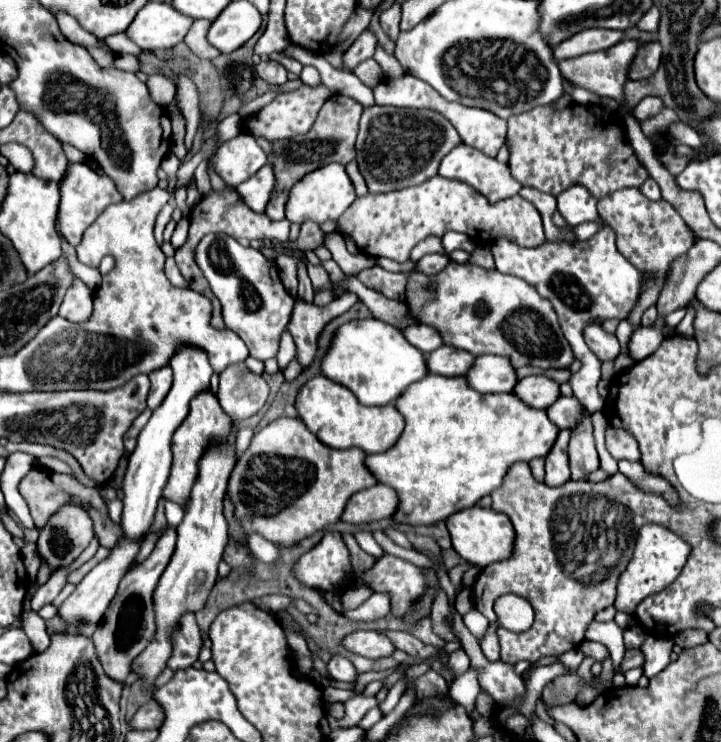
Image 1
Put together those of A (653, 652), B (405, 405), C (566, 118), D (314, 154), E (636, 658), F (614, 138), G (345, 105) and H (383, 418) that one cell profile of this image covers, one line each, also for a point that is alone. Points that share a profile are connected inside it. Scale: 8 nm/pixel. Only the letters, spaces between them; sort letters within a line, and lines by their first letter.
A
B
C F
D G
E
H

